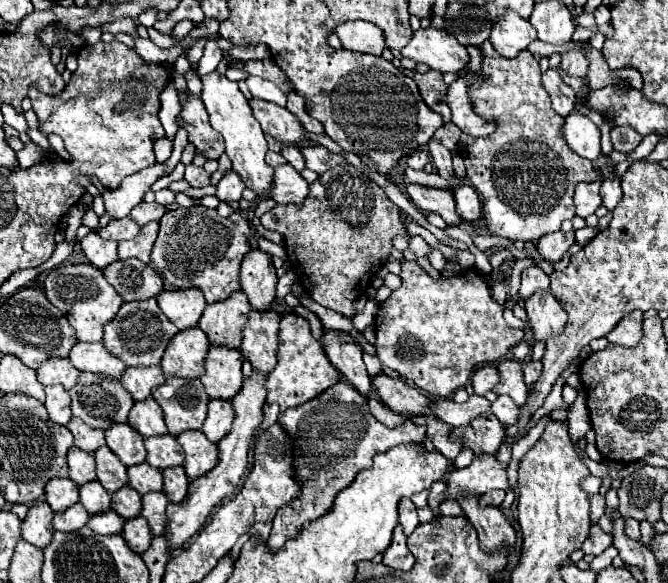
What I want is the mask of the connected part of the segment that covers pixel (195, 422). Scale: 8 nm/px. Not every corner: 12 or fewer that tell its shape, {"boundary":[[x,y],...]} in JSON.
{"boundary":[[167,378],[153,390],[173,436],[199,430],[209,396],[201,380]]}

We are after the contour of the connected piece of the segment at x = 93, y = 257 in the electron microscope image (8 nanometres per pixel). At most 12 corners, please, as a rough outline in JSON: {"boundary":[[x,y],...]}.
{"boundary":[[97,232],[81,240],[83,254],[97,268],[119,260],[117,242]]}

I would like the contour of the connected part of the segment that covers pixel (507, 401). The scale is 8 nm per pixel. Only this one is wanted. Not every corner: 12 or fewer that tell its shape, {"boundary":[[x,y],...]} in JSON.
{"boundary":[[499,396],[491,412],[501,424],[511,426],[519,420],[517,404],[511,396]]}

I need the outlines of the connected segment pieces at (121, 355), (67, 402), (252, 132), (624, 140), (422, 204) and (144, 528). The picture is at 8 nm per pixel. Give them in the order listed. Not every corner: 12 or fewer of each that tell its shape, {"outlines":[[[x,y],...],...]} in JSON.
{"outlines":[[[151,298],[125,302],[103,346],[127,366],[159,364],[179,332]],[[47,386],[45,406],[53,422],[71,420],[71,398],[65,388]],[[203,76],[201,100],[225,138],[233,170],[265,196],[265,162],[259,122],[237,82]],[[629,126],[611,128],[615,150],[627,154],[639,146],[641,134]],[[405,186],[423,212],[437,212],[449,226],[461,222],[449,190]],[[143,516],[125,522],[123,538],[143,554],[153,534]]]}

